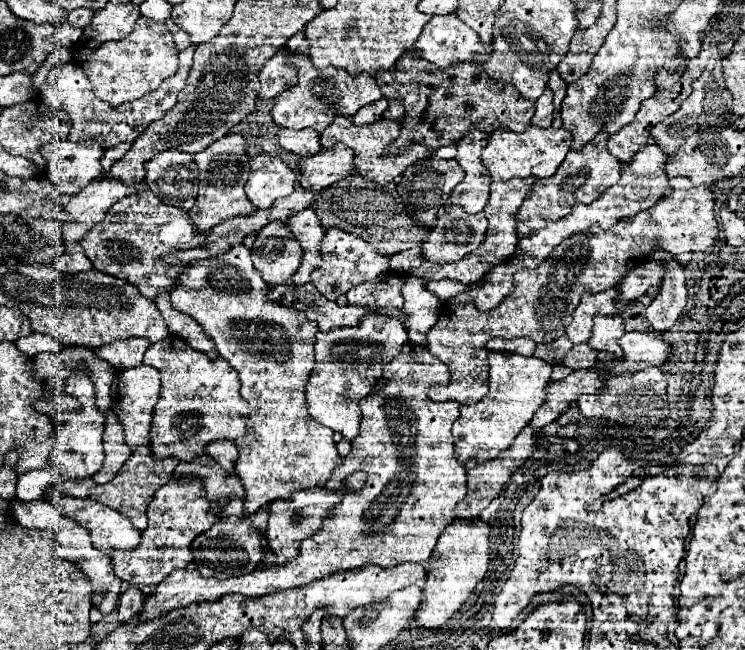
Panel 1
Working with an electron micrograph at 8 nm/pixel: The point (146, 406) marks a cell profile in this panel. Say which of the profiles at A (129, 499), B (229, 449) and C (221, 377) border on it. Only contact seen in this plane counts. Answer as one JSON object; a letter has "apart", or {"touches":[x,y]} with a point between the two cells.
{"A":{"touches":[140,449]},"B":"apart","C":{"touches":[156,401]}}

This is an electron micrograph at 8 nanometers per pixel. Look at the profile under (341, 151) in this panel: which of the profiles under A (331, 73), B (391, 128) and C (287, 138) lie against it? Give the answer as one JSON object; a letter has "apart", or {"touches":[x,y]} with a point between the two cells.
{"A":"apart","B":{"touches":[347,147]},"C":{"touches":[308,155]}}

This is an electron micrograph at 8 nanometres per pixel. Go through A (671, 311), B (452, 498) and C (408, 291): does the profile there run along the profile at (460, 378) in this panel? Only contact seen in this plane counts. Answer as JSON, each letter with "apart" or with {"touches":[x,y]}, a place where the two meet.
{"A":{"touches":[662,248]},"B":{"touches":[440,384]},"C":{"touches":[433,326]}}

